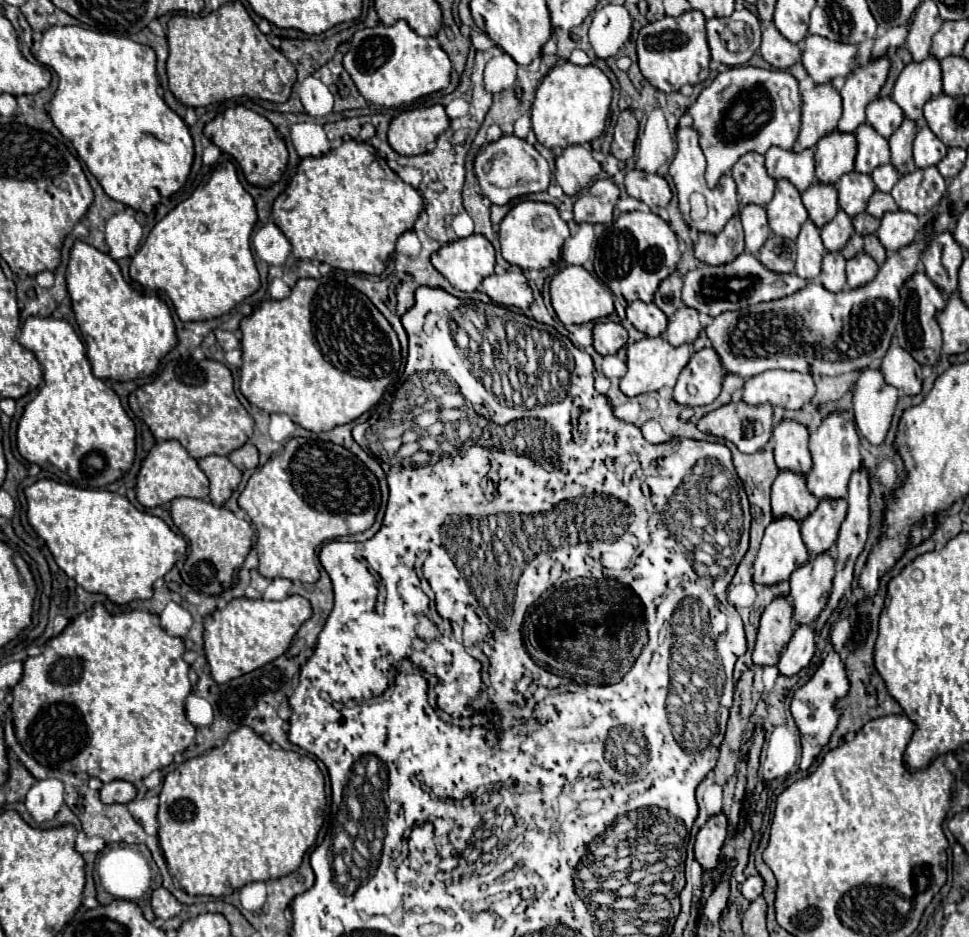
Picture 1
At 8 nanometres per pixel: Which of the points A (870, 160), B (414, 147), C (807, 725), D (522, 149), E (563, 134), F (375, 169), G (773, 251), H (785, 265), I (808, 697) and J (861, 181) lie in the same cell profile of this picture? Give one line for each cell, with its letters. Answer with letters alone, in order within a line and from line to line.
A
B
C I
D
E
F
G H
J

